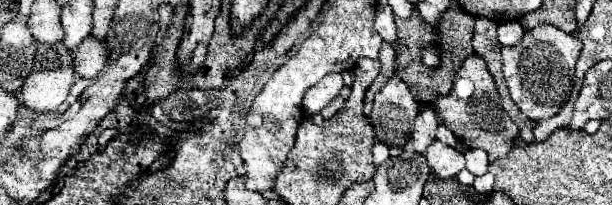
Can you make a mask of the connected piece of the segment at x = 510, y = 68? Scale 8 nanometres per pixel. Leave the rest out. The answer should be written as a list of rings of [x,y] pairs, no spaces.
[[[539,25],[527,31],[517,47],[503,47],[503,73],[515,105],[533,121],[549,119],[559,113],[567,93],[573,87],[575,61],[581,53],[581,41],[553,25]]]

